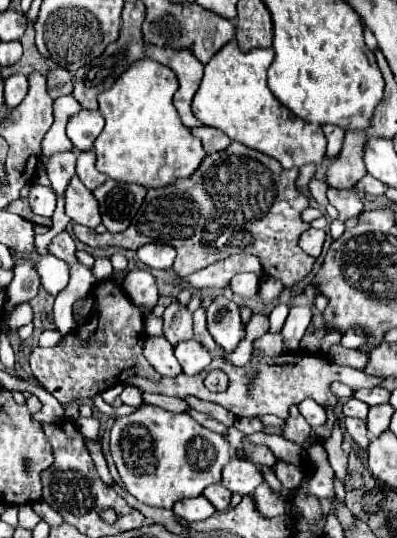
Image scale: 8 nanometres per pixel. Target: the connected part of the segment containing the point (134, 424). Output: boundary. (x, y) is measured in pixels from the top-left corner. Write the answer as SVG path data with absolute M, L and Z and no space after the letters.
M143 403L135 413L117 417L111 425L111 457L127 491L149 507L173 509L185 497L199 497L205 487L221 481L221 469L229 461L229 441L199 425L189 413L171 413L157 405Z

